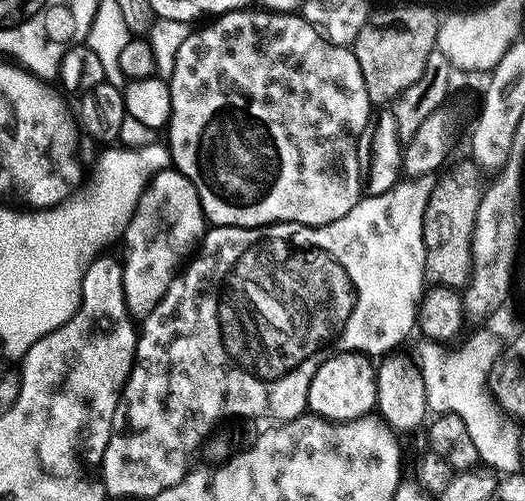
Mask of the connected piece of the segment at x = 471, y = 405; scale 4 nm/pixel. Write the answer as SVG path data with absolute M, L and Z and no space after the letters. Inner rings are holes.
M488 328L475 332L456 352L445 349L444 344L436 340L424 340L415 350L415 358L423 377L425 391L428 393L428 408L434 414L443 412L455 413L467 426L471 441L481 435L497 435L497 419L505 414L504 408L498 403L496 396L485 399L492 393L491 378L503 351L503 343Z

